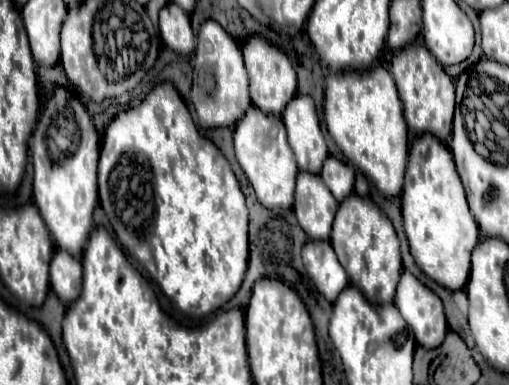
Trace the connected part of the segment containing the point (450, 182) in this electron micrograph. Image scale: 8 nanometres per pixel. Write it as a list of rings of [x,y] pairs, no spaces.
[[[432,135],[418,137],[410,147],[402,207],[410,253],[420,271],[442,287],[460,291],[468,281],[472,249],[478,245],[478,225],[468,209],[464,187],[452,165],[450,151]]]

